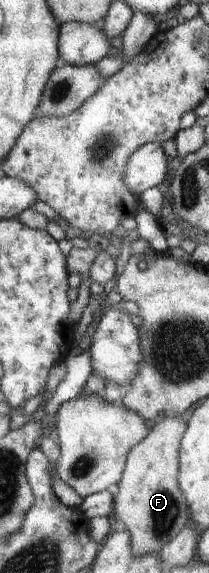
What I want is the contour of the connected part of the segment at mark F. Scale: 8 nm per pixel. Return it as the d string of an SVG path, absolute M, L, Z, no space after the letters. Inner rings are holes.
M162 416L151 426L149 434L129 450L125 459L117 494L112 496L113 520L119 519L127 532L133 556L157 554L181 528L189 523L187 503L177 486L179 443L186 424L176 416Z

